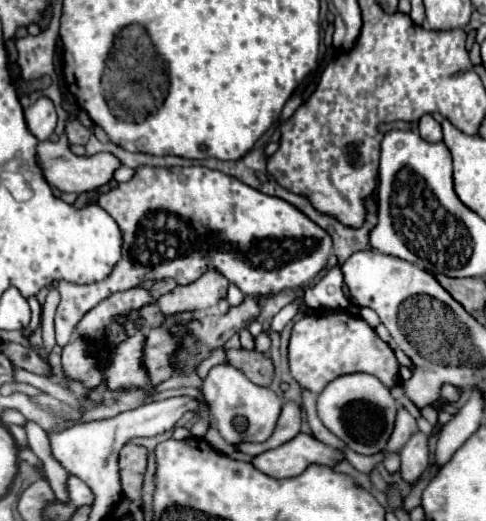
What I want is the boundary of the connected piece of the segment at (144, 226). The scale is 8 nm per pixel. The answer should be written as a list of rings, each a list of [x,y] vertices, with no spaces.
[[[141,167],[131,181],[119,183],[117,189],[101,195],[97,203],[109,211],[123,233],[123,257],[107,281],[97,281],[91,285],[59,281],[57,289],[61,293],[61,303],[55,315],[55,337],[59,347],[71,343],[77,323],[89,309],[117,291],[127,291],[141,283],[167,277],[173,277],[179,285],[189,285],[197,281],[207,269],[217,269],[245,295],[269,297],[283,289],[307,285],[327,267],[329,251],[333,249],[331,237],[291,203],[265,195],[235,177],[207,167]]]

